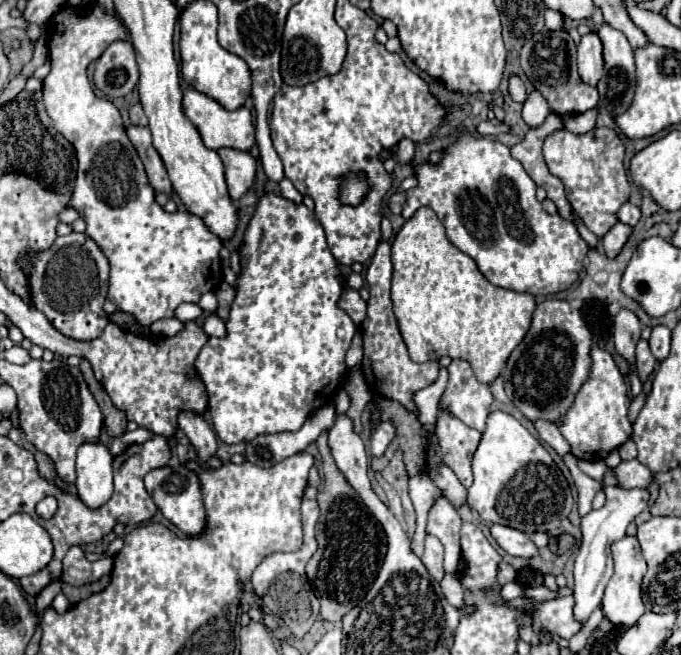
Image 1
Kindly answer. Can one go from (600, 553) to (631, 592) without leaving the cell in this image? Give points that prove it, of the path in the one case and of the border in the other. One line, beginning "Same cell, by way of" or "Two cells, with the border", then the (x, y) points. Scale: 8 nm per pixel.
Two cells, with the border (600, 607), (605, 588), (614, 574), (611, 546), (615, 542), (622, 540), (626, 535)

